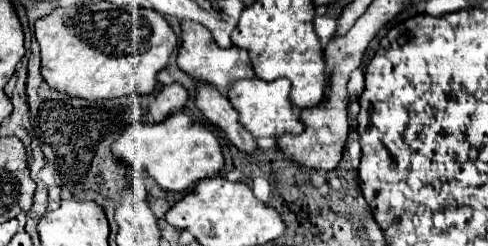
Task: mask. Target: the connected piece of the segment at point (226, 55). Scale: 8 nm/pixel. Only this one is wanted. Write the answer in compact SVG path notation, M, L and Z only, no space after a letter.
M180 21L180 27L182 27L182 45L178 49L178 67L188 73L190 77L194 79L202 79L202 81L208 81L212 85L216 85L222 93L228 91L228 85L236 79L242 79L242 77L254 77L254 69L250 65L250 57L244 49L238 49L238 47L228 47L228 49L222 49L214 43L214 39L210 37L210 31L206 31L204 25L198 25L194 21Z

